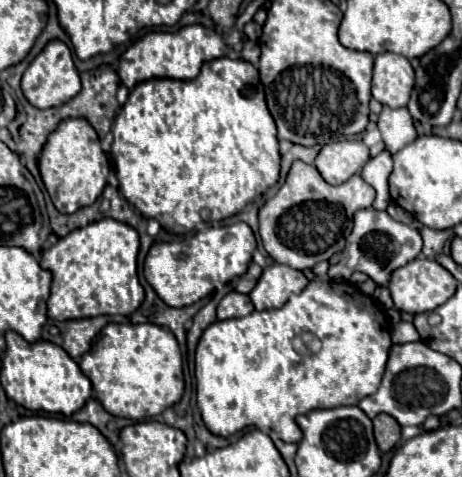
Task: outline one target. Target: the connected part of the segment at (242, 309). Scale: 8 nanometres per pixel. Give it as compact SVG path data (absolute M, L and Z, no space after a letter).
M228 293L220 305L218 305L218 319L232 319L232 317L244 317L254 311L254 305L248 295L242 293Z

